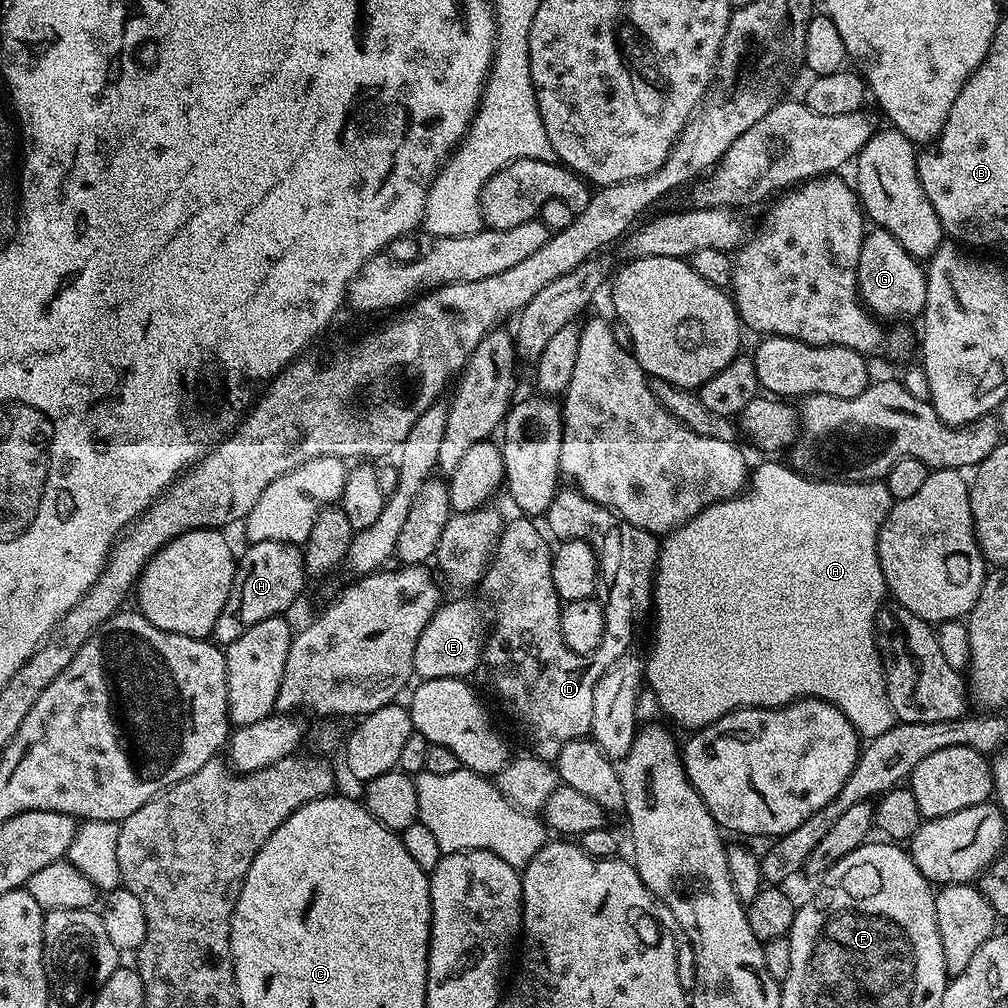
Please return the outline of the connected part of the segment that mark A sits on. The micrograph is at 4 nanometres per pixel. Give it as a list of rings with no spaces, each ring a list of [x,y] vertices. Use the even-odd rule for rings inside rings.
[[[768,458],[765,464],[760,464],[751,469],[750,483],[747,488],[735,496],[733,500],[723,500],[714,506],[710,506],[706,510],[702,510],[694,518],[690,518],[681,526],[675,528],[672,532],[667,533],[663,537],[660,545],[660,561],[656,563],[656,574],[654,577],[654,612],[656,608],[656,637],[652,640],[652,653],[646,656],[646,684],[652,688],[658,696],[658,706],[661,713],[666,717],[669,716],[676,724],[681,724],[687,730],[699,730],[708,727],[709,724],[718,723],[726,714],[733,712],[735,708],[783,708],[785,704],[793,704],[795,700],[801,698],[811,698],[813,700],[825,700],[834,706],[838,706],[838,710],[842,710],[842,714],[846,714],[846,718],[854,726],[856,735],[865,741],[878,738],[878,734],[886,734],[886,730],[890,730],[893,724],[897,723],[896,715],[892,712],[890,706],[890,698],[886,690],[886,682],[884,680],[884,667],[880,661],[880,647],[876,645],[876,637],[878,635],[878,620],[876,624],[876,611],[880,608],[880,603],[886,599],[886,587],[882,574],[882,566],[879,565],[879,554],[876,544],[879,542],[879,530],[883,526],[884,520],[888,516],[893,506],[892,495],[888,489],[887,483],[877,482],[875,480],[865,480],[863,482],[845,482],[842,480],[817,480],[813,477],[806,476],[802,472],[797,472],[795,468],[787,463],[779,464],[779,459]],[[748,504],[748,528],[744,525],[744,507]],[[748,548],[748,560],[688,560],[692,556],[692,552],[744,552]]]

